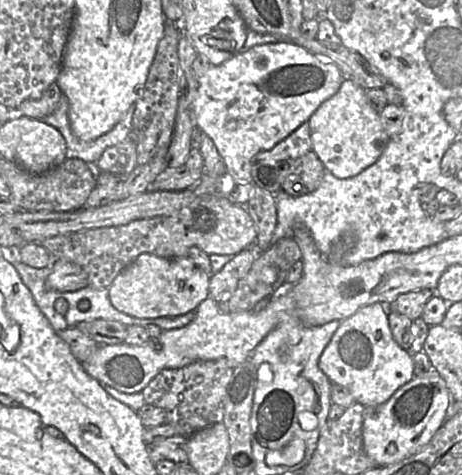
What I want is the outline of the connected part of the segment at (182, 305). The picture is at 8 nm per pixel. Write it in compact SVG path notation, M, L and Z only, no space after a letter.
M140 254L122 270L108 288L111 304L120 312L136 318L179 316L195 311L209 297L210 275L187 256L162 258Z

